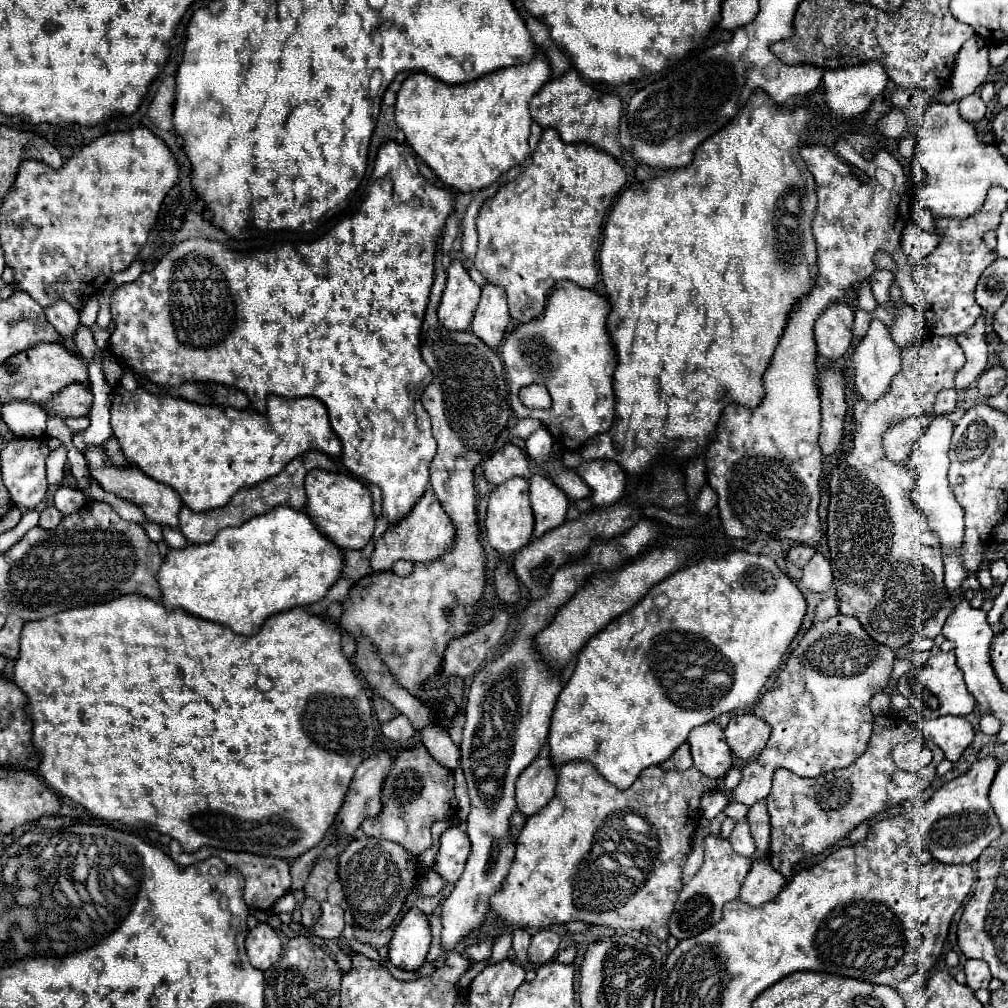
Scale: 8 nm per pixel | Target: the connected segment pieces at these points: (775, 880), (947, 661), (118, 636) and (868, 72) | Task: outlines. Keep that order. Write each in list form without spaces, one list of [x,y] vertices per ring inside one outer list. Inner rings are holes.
[[[753,862],[743,886],[741,886],[741,892],[739,892],[739,900],[749,904],[749,906],[759,906],[763,902],[769,902],[773,900],[779,890],[783,888],[785,884],[785,878],[781,874],[777,874],[769,862]]]
[[[937,652],[929,658],[929,664],[911,668],[909,674],[899,678],[897,690],[909,700],[913,710],[917,710],[919,714],[931,712],[931,718],[939,718],[945,714],[967,716],[969,712],[975,710],[975,698],[965,688],[963,672],[957,668],[953,652]]]
[[[139,594],[25,622],[21,630],[19,656],[13,666],[13,680],[27,696],[23,712],[33,720],[31,740],[35,756],[39,758],[39,776],[51,790],[71,798],[93,816],[105,822],[145,824],[147,828],[175,838],[185,852],[195,852],[201,846],[213,846],[277,858],[297,858],[321,842],[325,830],[331,826],[343,804],[355,768],[371,754],[375,742],[371,700],[363,684],[357,680],[351,662],[343,656],[339,642],[341,634],[335,624],[325,618],[311,616],[303,608],[273,614],[261,626],[259,634],[239,636],[223,624],[191,616],[181,608],[167,610],[161,602],[139,598]]]
[[[863,62],[859,66],[849,66],[849,68],[837,68],[837,70],[825,70],[823,74],[823,82],[825,82],[825,102],[831,110],[831,118],[835,120],[847,120],[859,112],[865,112],[869,108],[869,104],[873,102],[873,98],[877,94],[881,94],[889,82],[889,76],[883,68],[881,62]]]

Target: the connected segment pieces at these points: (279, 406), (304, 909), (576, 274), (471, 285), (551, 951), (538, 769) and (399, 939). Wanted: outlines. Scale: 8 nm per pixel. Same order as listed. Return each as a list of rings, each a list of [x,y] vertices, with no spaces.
[[[119,384],[113,388],[111,426],[127,462],[171,486],[191,510],[203,512],[225,506],[237,490],[279,474],[289,460],[311,448],[333,458],[341,454],[341,440],[333,434],[323,402],[269,396],[267,404],[269,418],[255,410],[199,406],[171,394],[151,394],[143,386],[129,392]]]
[[[305,898],[301,904],[301,924],[303,926],[313,926],[317,922],[317,918],[321,916],[321,906],[317,900],[313,898]]]
[[[545,128],[543,130],[543,136],[535,148],[535,152],[531,154],[525,170],[521,172],[521,176],[517,176],[515,180],[503,184],[495,196],[487,198],[479,210],[479,216],[477,216],[477,232],[478,232],[478,249],[477,260],[475,260],[475,266],[477,270],[485,276],[487,282],[493,282],[493,284],[499,284],[505,288],[505,294],[507,294],[507,302],[509,302],[509,310],[511,310],[511,316],[517,320],[517,322],[529,322],[531,318],[539,316],[543,312],[543,306],[545,306],[545,298],[551,290],[551,286],[557,282],[557,280],[575,280],[575,284],[583,286],[583,288],[593,288],[599,281],[599,270],[597,269],[597,248],[599,248],[599,242],[601,242],[601,226],[603,226],[603,218],[613,202],[613,198],[619,194],[619,190],[623,188],[625,184],[625,170],[621,168],[621,164],[611,156],[607,154],[605,150],[599,150],[597,146],[593,148],[591,144],[587,142],[577,142],[577,144],[567,144],[559,138],[559,132],[557,130],[551,130],[551,128]]]
[[[453,262],[447,268],[445,294],[439,304],[437,316],[447,330],[465,332],[473,322],[473,312],[477,308],[481,288],[469,278],[461,262]]]
[[[541,930],[531,938],[529,962],[543,966],[553,960],[553,956],[557,954],[557,948],[559,948],[559,936],[551,930]]]
[[[537,756],[517,780],[517,808],[525,816],[541,810],[553,798],[555,782],[557,770],[551,762],[551,756]]]
[[[411,908],[397,924],[389,944],[389,958],[401,970],[417,970],[423,966],[431,944],[431,928],[427,916]]]

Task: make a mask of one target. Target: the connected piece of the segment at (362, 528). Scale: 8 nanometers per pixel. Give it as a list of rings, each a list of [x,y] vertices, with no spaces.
[[[311,470],[307,474],[307,514],[319,526],[319,530],[331,538],[339,548],[361,550],[373,536],[375,514],[373,500],[367,486],[347,474],[335,474],[327,470]]]

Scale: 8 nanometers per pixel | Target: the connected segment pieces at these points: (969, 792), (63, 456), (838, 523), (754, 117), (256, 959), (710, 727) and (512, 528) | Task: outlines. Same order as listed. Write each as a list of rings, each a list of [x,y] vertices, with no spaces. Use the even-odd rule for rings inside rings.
[[[995,758],[979,760],[959,778],[949,780],[933,792],[933,796],[919,808],[911,812],[911,822],[919,834],[927,834],[927,850],[933,858],[947,864],[969,864],[979,858],[979,854],[1001,836],[1001,826],[995,818],[993,808],[989,806],[987,792],[997,772]]]
[[[61,444],[57,450],[51,450],[47,456],[47,480],[57,486],[63,480],[63,466],[67,462],[67,446]]]
[[[933,336],[923,338],[901,354],[901,372],[893,378],[887,394],[879,398],[879,402],[853,402],[853,420],[855,420],[855,434],[853,434],[853,450],[845,458],[845,470],[839,470],[829,480],[831,490],[831,504],[827,516],[827,544],[831,552],[831,566],[835,576],[835,590],[839,598],[839,612],[845,616],[855,616],[867,634],[885,644],[893,650],[899,650],[915,634],[923,630],[927,620],[935,618],[941,608],[943,598],[943,560],[939,550],[939,538],[929,530],[923,514],[915,510],[915,506],[887,506],[895,504],[895,498],[911,498],[911,488],[915,476],[907,470],[907,464],[893,462],[885,456],[883,448],[883,434],[885,430],[895,424],[903,422],[911,416],[927,414],[935,402],[939,390],[953,388],[953,374],[957,368],[965,364],[965,354],[953,336]]]
[[[753,90],[747,104],[737,112],[737,116],[727,122],[719,132],[715,132],[711,138],[701,142],[701,146],[695,150],[691,164],[685,168],[675,170],[663,170],[659,176],[637,182],[629,186],[625,192],[619,194],[617,202],[613,204],[607,224],[603,230],[603,244],[599,252],[599,266],[603,284],[609,296],[609,302],[613,306],[609,318],[607,318],[607,332],[613,338],[615,350],[617,350],[617,370],[613,376],[613,390],[615,390],[615,424],[611,430],[603,435],[589,438],[583,448],[581,456],[583,460],[595,460],[595,458],[609,458],[621,464],[621,468],[627,474],[641,476],[645,470],[651,468],[655,460],[659,460],[659,454],[665,452],[671,460],[677,460],[679,466],[683,466],[683,460],[695,456],[701,452],[701,448],[707,446],[709,436],[715,434],[717,420],[723,412],[723,408],[731,402],[743,404],[743,406],[757,406],[757,402],[763,396],[763,372],[773,356],[773,350],[779,342],[779,336],[785,328],[787,312],[795,298],[803,296],[809,288],[815,272],[815,238],[811,234],[811,222],[815,218],[815,180],[813,174],[803,166],[799,158],[801,148],[801,136],[807,132],[807,126],[815,124],[817,114],[809,106],[797,106],[793,110],[777,106],[771,102],[769,94],[763,90]]]
[[[261,922],[249,930],[247,956],[255,968],[259,968],[259,970],[271,968],[279,960],[281,952],[283,952],[281,940],[267,922]]]
[[[715,722],[697,726],[689,734],[693,766],[709,778],[723,778],[731,770],[731,748],[725,742],[723,728]]]
[[[511,478],[499,486],[493,488],[489,496],[487,506],[487,542],[499,552],[499,554],[511,554],[521,550],[531,542],[533,536],[533,510],[529,506],[529,482],[525,478]]]

